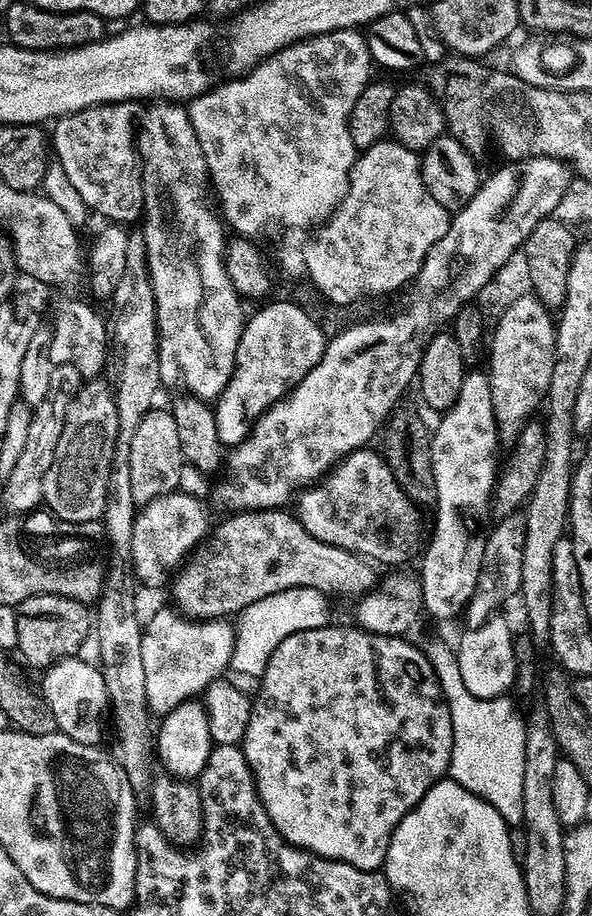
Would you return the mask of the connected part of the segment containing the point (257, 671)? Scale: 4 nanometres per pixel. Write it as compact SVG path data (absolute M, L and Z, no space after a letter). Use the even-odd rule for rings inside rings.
M290 587L243 609L235 623L234 646L229 669L252 678L259 678L266 662L278 646L290 636L302 630L323 628L331 619L329 597L313 587Z

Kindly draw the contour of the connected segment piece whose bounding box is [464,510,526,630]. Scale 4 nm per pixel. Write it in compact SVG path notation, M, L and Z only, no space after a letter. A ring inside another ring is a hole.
M522 510L501 517L492 530L487 533L484 542L482 564L479 568L478 583L474 594L464 611L466 626L469 629L482 627L495 615L500 604L516 596L520 591L522 578L522 549L526 542L526 518Z

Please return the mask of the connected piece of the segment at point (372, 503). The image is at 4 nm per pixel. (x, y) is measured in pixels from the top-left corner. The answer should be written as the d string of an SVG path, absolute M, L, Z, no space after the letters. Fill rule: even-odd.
M365 446L351 452L327 476L301 491L298 518L318 542L367 557L377 565L404 566L422 548L421 509L402 490L383 455L370 449Z

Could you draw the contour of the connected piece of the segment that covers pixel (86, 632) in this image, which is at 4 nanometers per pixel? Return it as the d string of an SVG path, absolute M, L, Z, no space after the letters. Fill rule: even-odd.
M31 596L17 604L15 610L18 618L18 642L15 651L24 655L25 665L28 663L30 667L40 670L47 670L62 659L75 657L80 652L84 639L90 636L94 628L94 616L89 605L65 596Z

